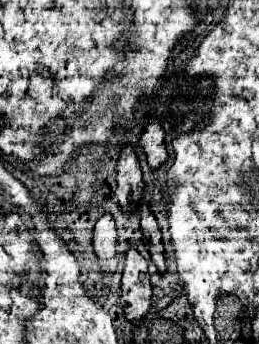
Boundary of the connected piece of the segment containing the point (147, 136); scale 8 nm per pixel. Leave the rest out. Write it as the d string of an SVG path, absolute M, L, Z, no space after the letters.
M151 121L143 129L143 133L141 133L141 147L143 147L145 155L147 155L147 163L149 163L151 171L161 167L169 159L169 153L167 153L165 141L163 141L163 127L157 121Z

